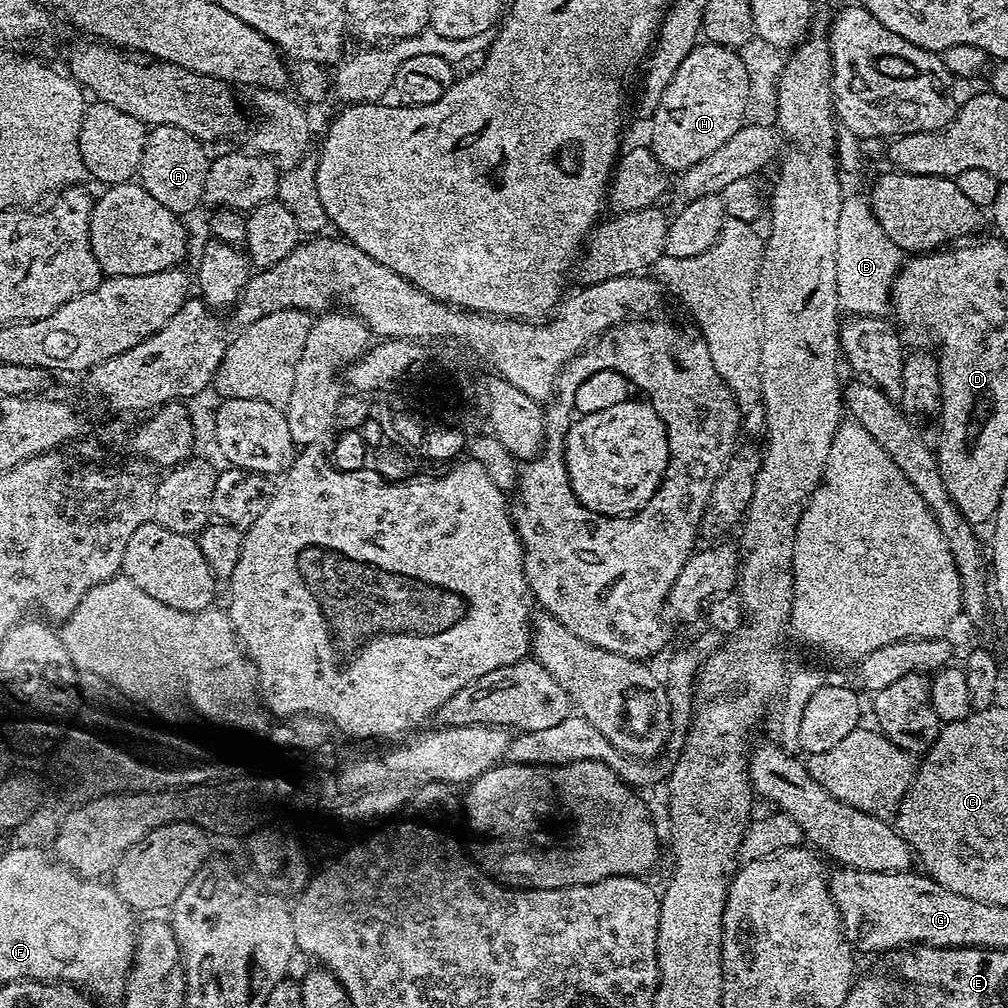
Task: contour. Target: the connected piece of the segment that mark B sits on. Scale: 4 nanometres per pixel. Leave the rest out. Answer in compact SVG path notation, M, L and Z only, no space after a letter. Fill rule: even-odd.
M845 195L840 202L836 293L840 299L841 309L845 313L854 316L879 316L884 312L883 308L889 307L892 281L896 279L896 274L900 271L902 263L902 249L884 233L884 228L876 219L873 205L867 199L865 200L860 196Z

